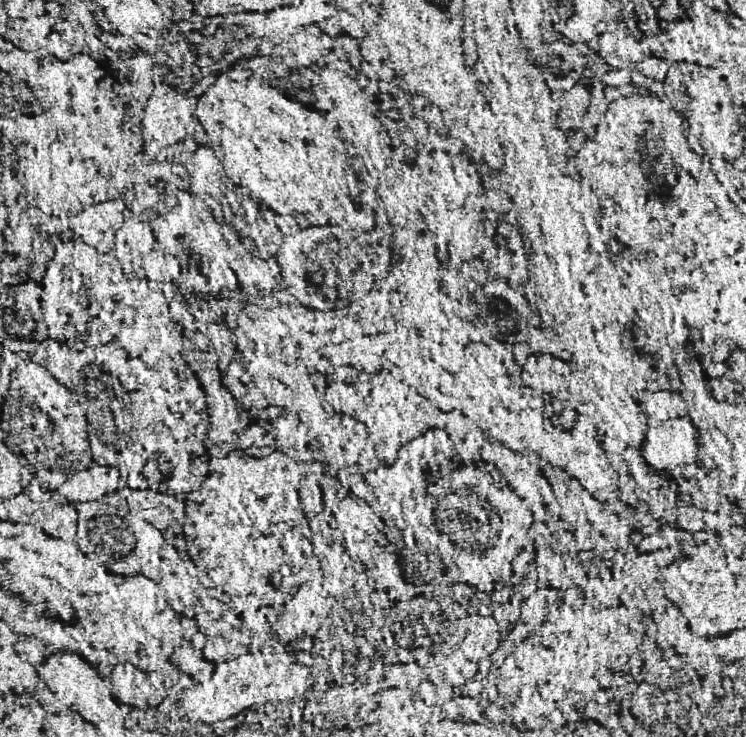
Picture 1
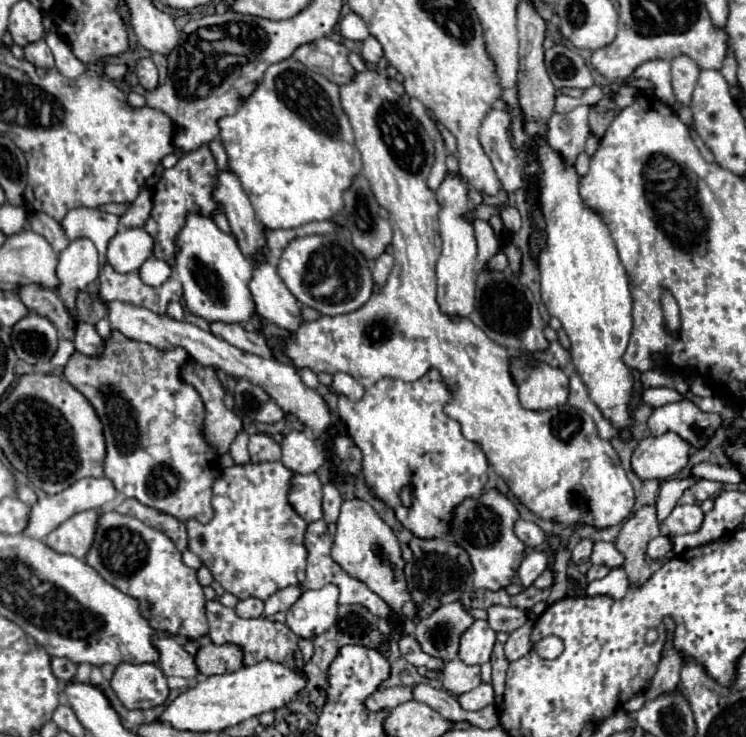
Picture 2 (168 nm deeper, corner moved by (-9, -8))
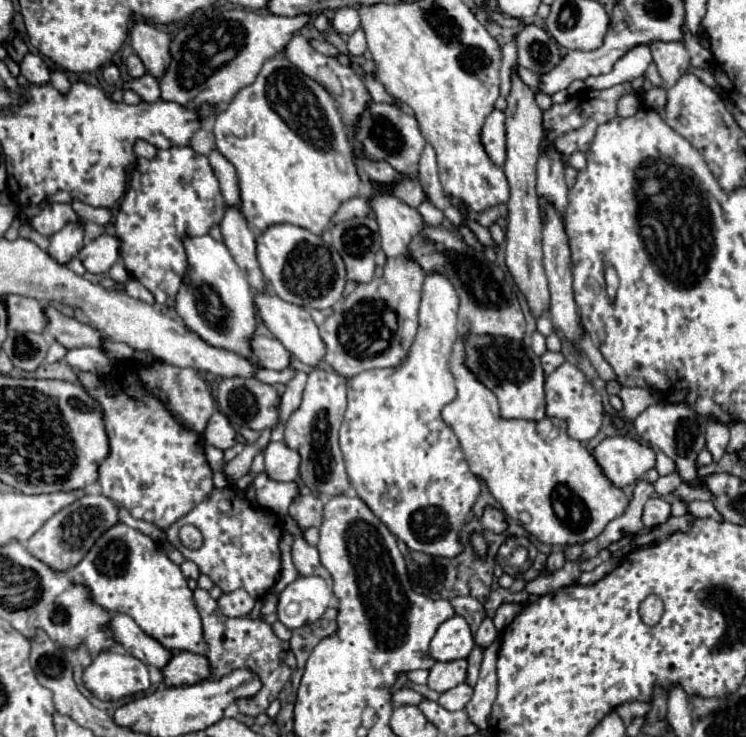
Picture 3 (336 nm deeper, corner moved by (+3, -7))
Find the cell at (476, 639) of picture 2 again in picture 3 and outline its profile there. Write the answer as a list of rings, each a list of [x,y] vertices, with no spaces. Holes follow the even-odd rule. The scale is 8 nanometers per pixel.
[[[454,615],[444,621],[430,641],[430,655],[436,661],[466,659],[474,649],[474,637],[464,617]]]

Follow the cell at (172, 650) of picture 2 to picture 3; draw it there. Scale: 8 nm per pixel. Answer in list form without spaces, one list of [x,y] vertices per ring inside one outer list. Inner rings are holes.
[[[114,615],[112,617],[112,633],[116,635],[116,641],[136,659],[140,659],[142,663],[150,665],[150,667],[158,667],[164,669],[168,665],[168,661],[172,659],[172,653],[160,645],[156,639],[152,639],[150,635],[146,635],[132,617],[128,615]]]

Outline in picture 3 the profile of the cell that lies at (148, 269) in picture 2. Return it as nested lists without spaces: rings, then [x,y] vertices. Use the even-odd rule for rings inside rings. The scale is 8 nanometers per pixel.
[[[116,261],[116,265],[110,269],[110,273],[108,273],[114,281],[118,281],[118,283],[128,283],[130,281],[130,273],[128,273],[128,269],[124,267],[124,263],[120,263],[120,261]]]

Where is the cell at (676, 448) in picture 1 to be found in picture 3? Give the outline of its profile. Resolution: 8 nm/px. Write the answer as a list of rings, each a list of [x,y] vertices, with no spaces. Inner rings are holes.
[[[624,435],[604,439],[592,453],[616,487],[626,487],[656,467],[654,449]]]

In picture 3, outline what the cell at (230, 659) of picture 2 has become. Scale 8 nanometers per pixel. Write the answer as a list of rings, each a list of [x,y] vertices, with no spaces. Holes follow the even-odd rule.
[[[180,651],[174,653],[170,663],[162,669],[164,683],[166,685],[184,685],[184,683],[198,683],[208,679],[210,675],[210,663],[206,655]]]

